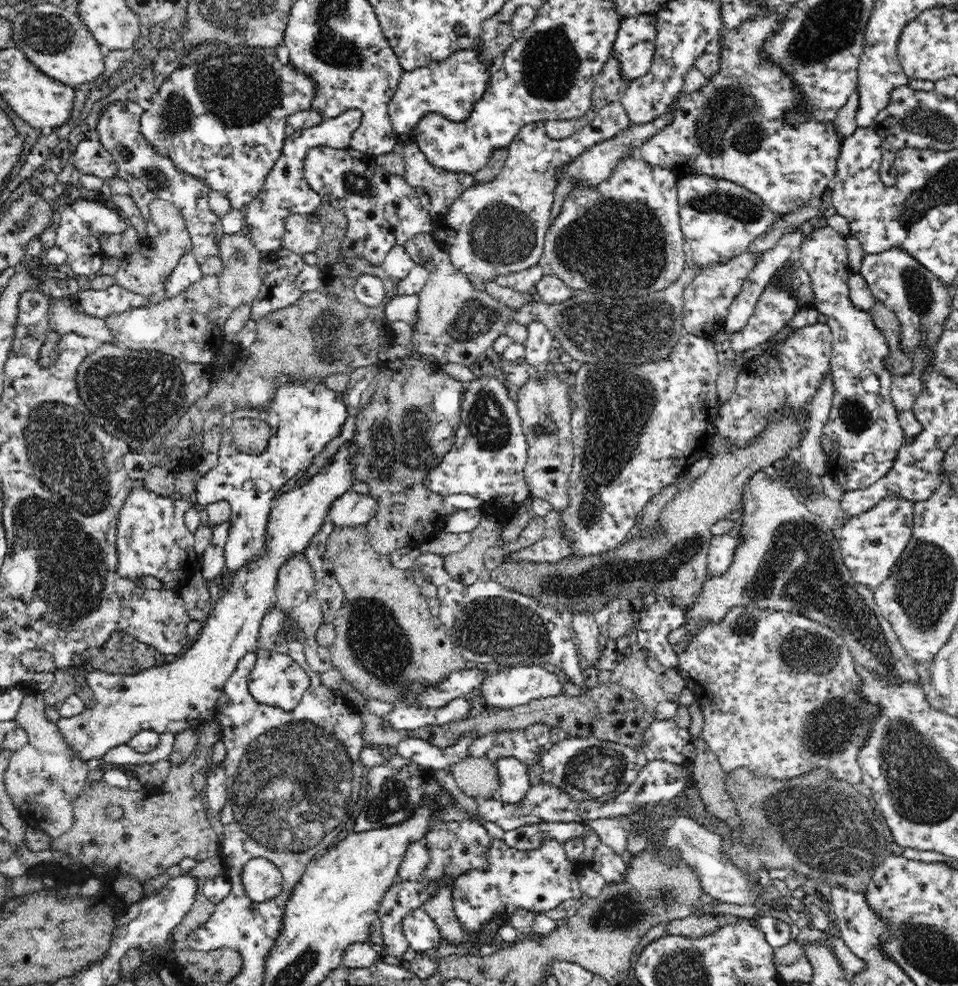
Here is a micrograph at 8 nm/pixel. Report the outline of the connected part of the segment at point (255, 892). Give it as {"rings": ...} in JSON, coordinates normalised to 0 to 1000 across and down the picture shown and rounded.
{"rings":[[[278,869],[264,870],[255,878],[253,896],[263,915],[272,917],[288,911],[295,902],[295,892],[292,882]]]}

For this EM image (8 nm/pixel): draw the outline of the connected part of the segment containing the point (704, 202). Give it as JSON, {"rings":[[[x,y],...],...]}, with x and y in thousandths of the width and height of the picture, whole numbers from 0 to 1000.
{"rings":[[[724,176],[711,180],[707,187],[709,205],[710,230],[714,236],[718,265],[734,268],[735,271],[746,267],[759,267],[771,258],[781,257],[781,249],[796,237],[800,237],[814,221],[804,210],[784,193],[770,189],[766,185],[754,181],[743,181],[738,176]]]}

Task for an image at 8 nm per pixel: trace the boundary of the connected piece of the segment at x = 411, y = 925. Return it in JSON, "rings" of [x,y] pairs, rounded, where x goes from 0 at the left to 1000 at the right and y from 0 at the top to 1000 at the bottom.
{"rings":[[[442,921],[430,923],[419,935],[420,944],[426,954],[428,968],[455,961],[459,957],[459,942]]]}

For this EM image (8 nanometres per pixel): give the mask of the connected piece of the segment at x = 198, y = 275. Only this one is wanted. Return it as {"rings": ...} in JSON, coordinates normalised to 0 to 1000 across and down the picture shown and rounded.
{"rings":[[[198,256],[191,258],[172,286],[172,302],[182,302],[198,288],[211,282],[211,273],[205,261]]]}

